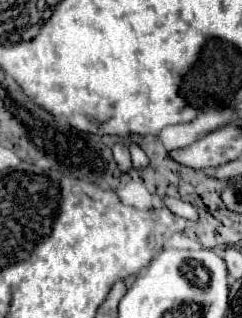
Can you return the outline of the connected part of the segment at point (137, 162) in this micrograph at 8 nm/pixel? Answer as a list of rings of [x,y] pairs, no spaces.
[[[131,145],[129,151],[131,151],[131,159],[133,159],[133,167],[135,167],[135,169],[145,169],[145,167],[149,165],[147,155],[145,155],[137,145]]]

